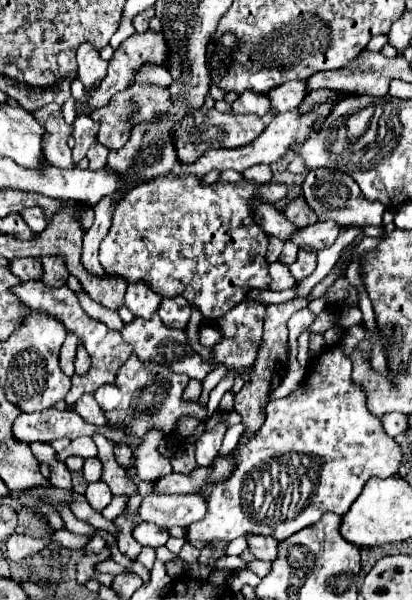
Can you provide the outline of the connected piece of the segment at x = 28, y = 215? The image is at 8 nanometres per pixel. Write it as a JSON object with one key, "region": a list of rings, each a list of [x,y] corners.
{"region":[[[30,207],[30,209],[24,209],[20,215],[30,225],[30,229],[34,229],[36,233],[40,233],[40,231],[46,229],[46,221],[44,221],[44,215],[40,213],[40,209]]]}

